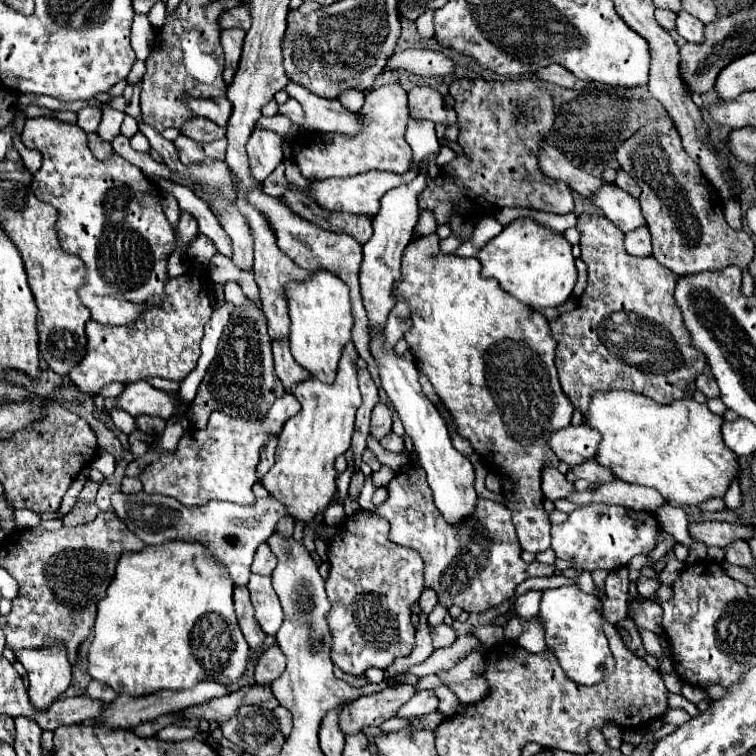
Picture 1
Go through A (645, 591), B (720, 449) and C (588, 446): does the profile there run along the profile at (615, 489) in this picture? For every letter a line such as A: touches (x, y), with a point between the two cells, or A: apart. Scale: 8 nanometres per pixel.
A: apart
B: touches (644, 486)
C: apart

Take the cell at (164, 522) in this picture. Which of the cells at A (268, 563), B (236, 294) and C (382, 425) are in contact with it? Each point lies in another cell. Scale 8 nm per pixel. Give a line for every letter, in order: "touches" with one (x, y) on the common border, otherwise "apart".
A: touches (254, 555)
B: apart
C: apart

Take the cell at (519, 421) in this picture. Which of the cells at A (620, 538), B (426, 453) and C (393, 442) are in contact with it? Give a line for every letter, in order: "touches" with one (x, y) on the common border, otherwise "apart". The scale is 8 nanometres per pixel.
A: touches (550, 536)
B: touches (416, 365)
C: apart

